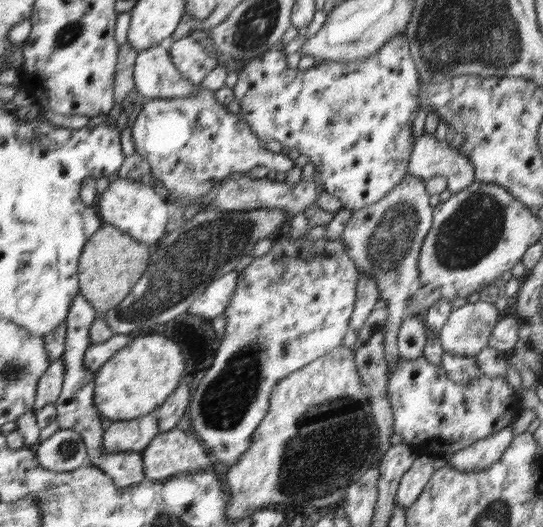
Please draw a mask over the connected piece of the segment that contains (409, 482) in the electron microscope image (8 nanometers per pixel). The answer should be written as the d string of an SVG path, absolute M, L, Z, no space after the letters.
M418 454L411 463L411 468L405 472L400 480L394 502L398 506L407 508L419 498L421 491L427 486L431 475L435 472L433 469L434 457L429 454Z

